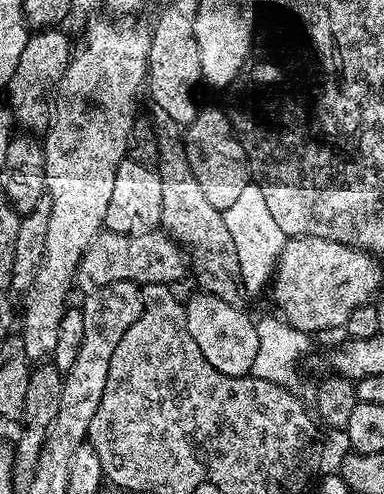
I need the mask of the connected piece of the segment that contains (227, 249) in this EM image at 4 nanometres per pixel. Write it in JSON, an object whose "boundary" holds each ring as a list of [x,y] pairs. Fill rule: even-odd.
{"boundary":[[[157,113],[154,118],[154,129],[156,131],[156,143],[158,144],[158,173],[162,180],[162,216],[160,217],[160,226],[165,234],[169,234],[172,239],[180,243],[186,251],[187,261],[196,269],[196,274],[201,278],[199,289],[206,294],[218,296],[218,300],[226,300],[226,304],[231,306],[240,306],[240,294],[242,287],[240,285],[240,269],[238,268],[238,251],[234,248],[234,240],[230,237],[230,228],[226,228],[224,211],[214,208],[210,200],[206,200],[206,195],[202,193],[202,187],[198,180],[194,180],[194,172],[190,168],[190,160],[184,151],[184,139],[182,137],[182,128],[170,116]]]}

